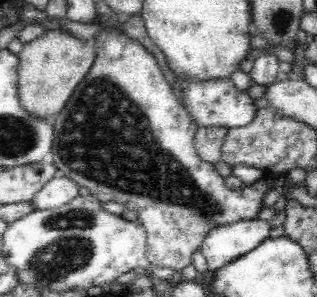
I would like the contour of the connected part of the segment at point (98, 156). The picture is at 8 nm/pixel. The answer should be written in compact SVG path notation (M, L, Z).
M99 21L104 25L104 31L95 40L98 48L95 62L52 124L54 166L59 169L59 174L87 187L100 201L118 201L127 204L128 209L138 211L147 233L146 257L150 267L178 271L190 265L192 254L201 249L202 239L210 229L254 219L261 211L264 194L271 187L262 179L244 190L226 188L224 178L213 164L200 160L196 154L194 135L197 127L172 92L152 53L117 33L116 22Z

